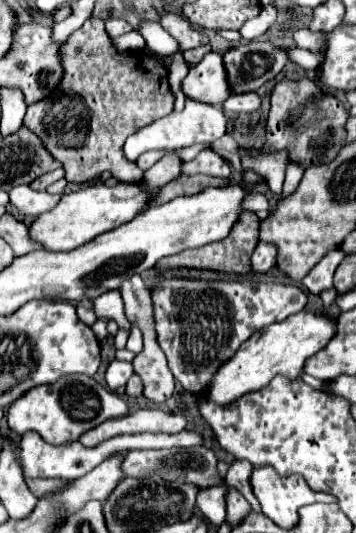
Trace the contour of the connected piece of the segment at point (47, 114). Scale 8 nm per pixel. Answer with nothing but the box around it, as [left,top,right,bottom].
[24,17,174,183]

